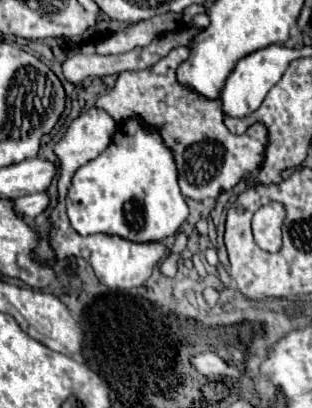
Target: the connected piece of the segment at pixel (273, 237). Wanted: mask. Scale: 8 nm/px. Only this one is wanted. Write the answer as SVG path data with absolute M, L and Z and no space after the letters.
M271 202L267 206L261 206L253 216L253 234L261 248L269 252L279 252L283 244L283 220L285 220L285 208L279 202Z

